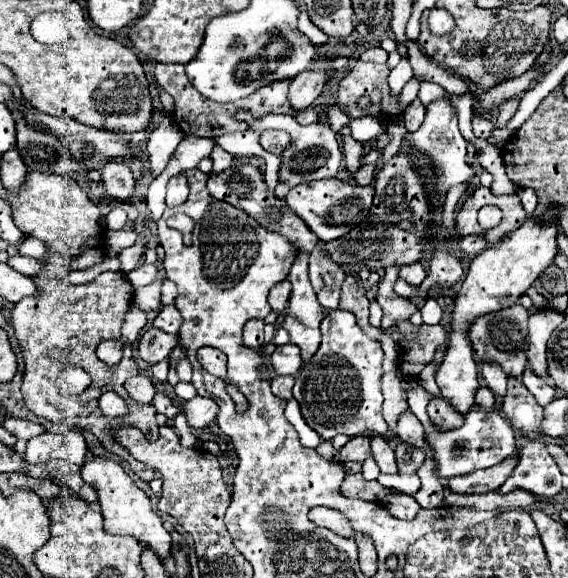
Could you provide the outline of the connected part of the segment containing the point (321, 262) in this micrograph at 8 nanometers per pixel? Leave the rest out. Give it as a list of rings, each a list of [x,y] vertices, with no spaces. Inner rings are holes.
[[[317,245],[311,251],[309,277],[319,303],[327,309],[337,309],[339,291],[345,281],[345,271],[327,253],[323,253],[323,245]]]

